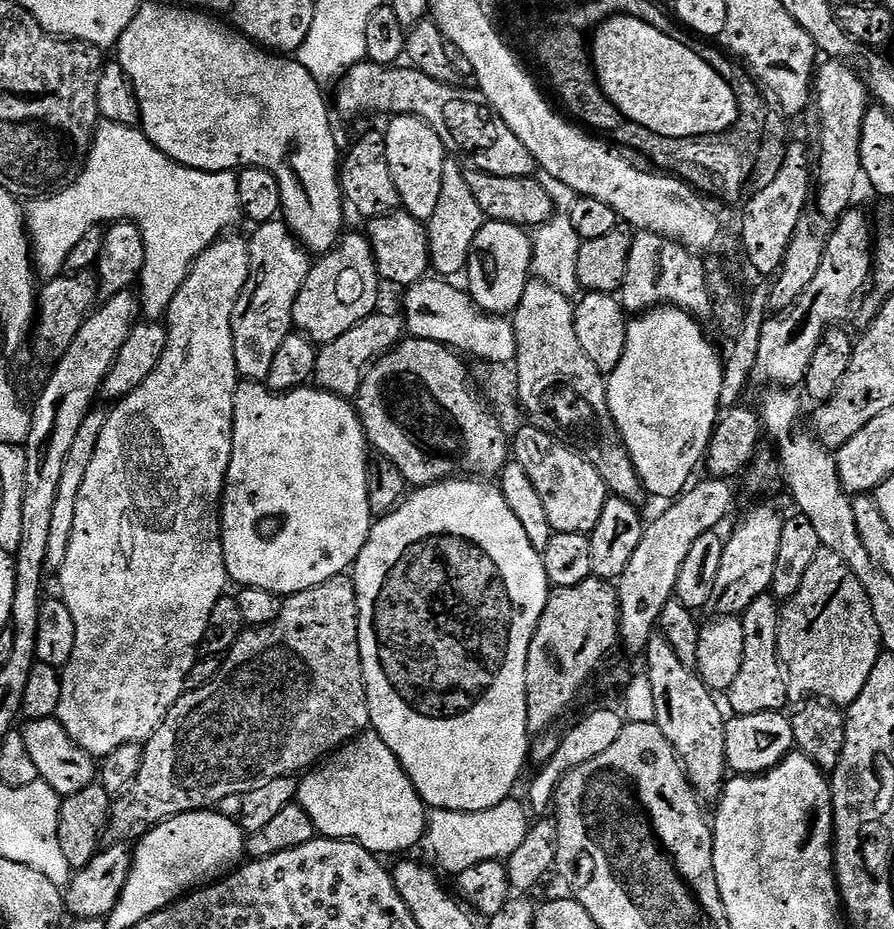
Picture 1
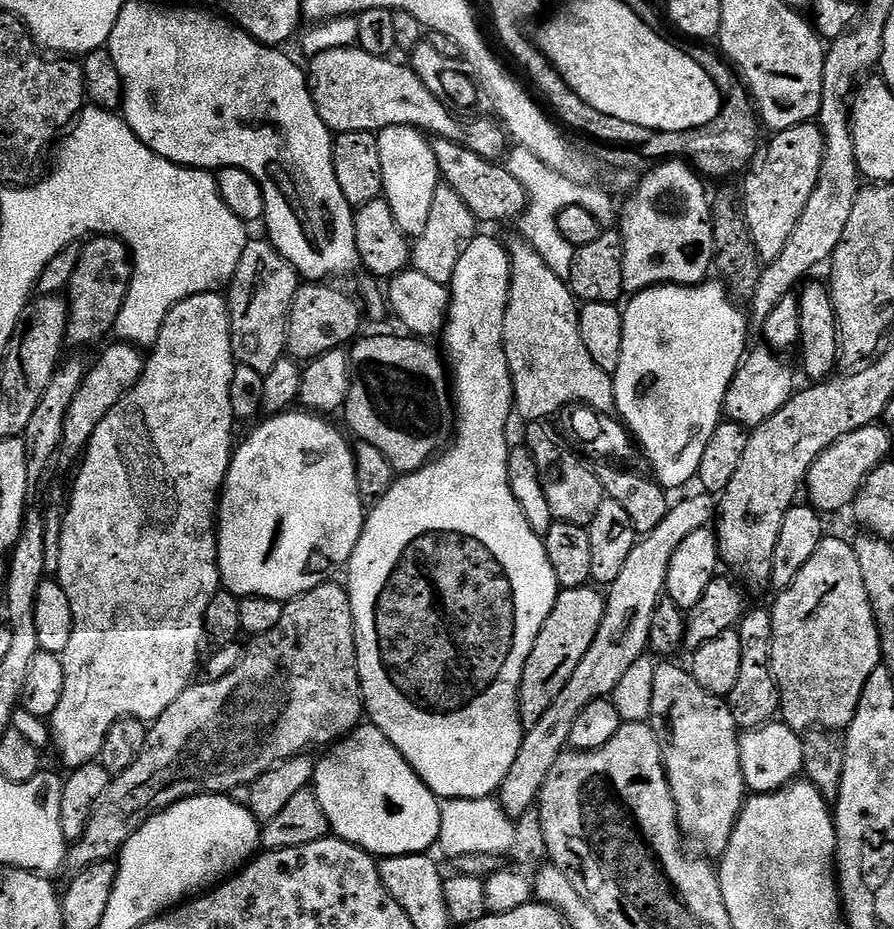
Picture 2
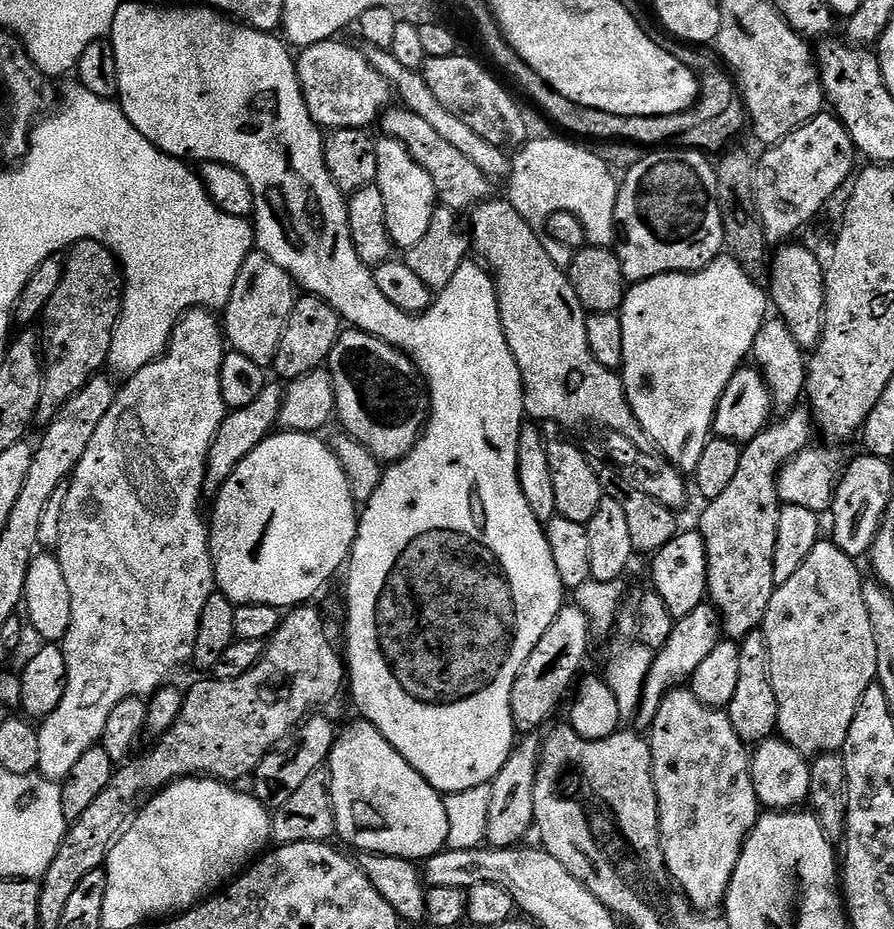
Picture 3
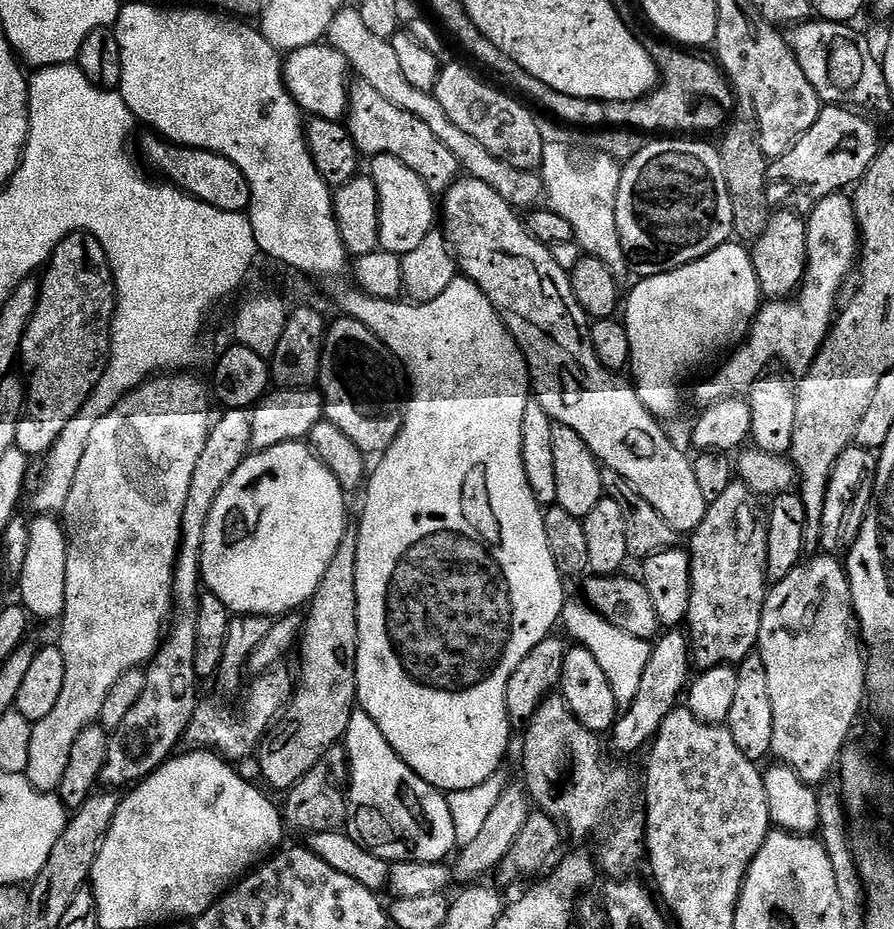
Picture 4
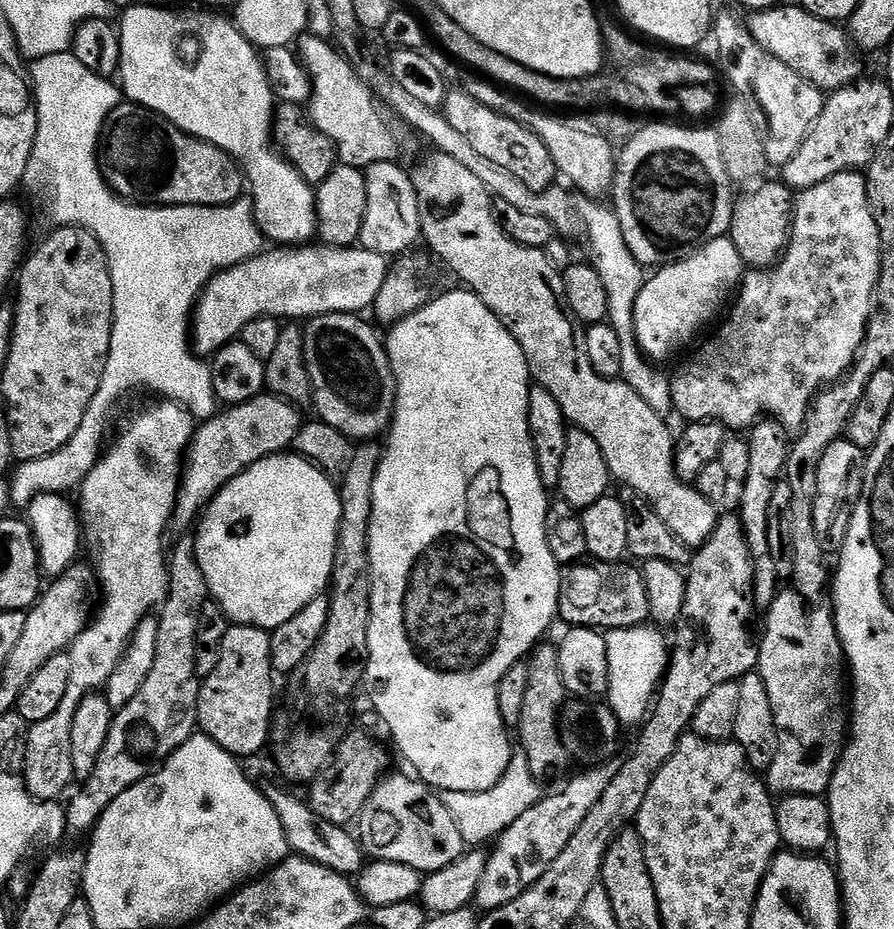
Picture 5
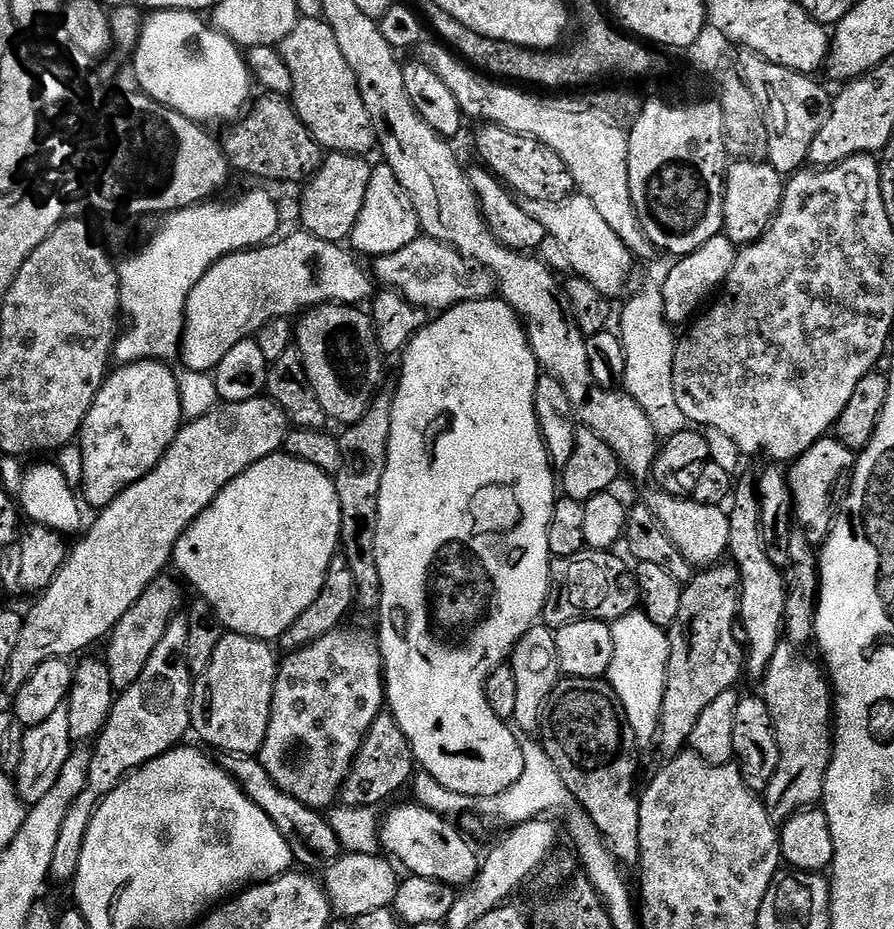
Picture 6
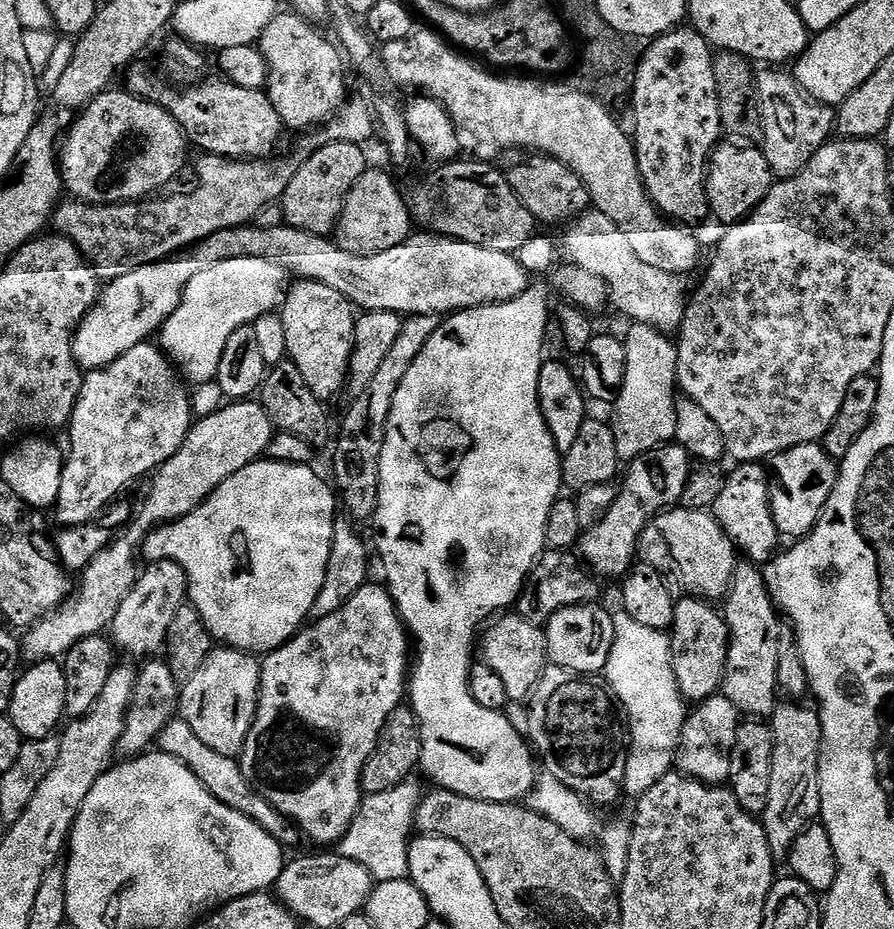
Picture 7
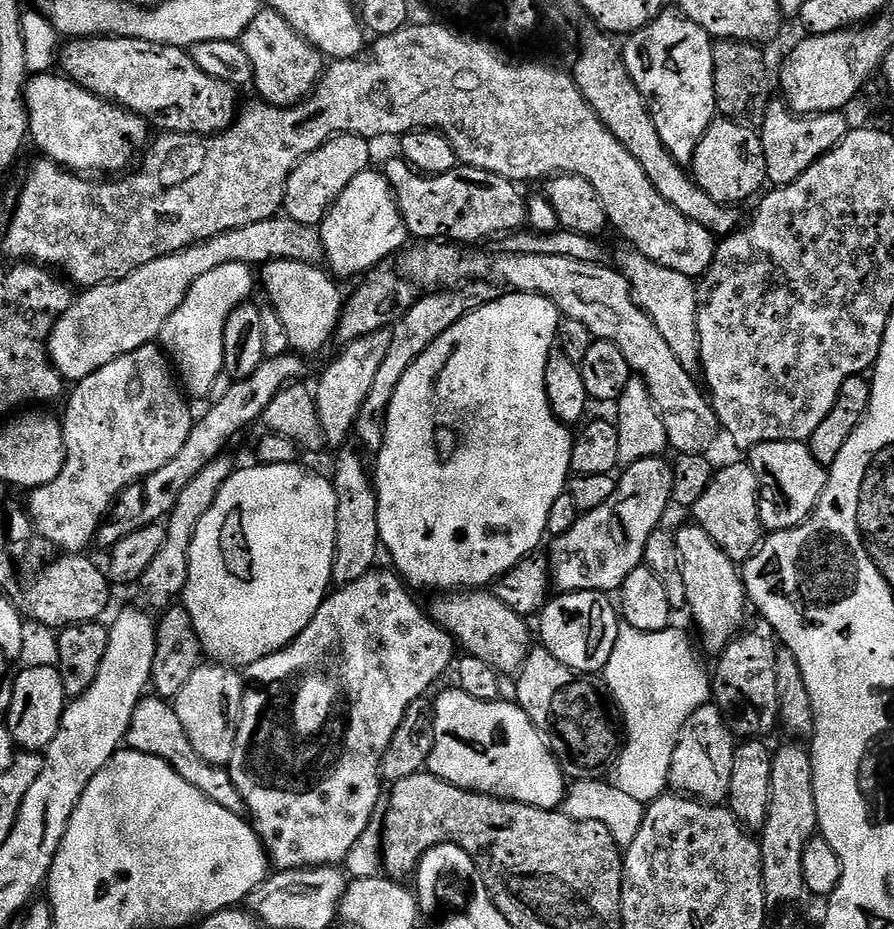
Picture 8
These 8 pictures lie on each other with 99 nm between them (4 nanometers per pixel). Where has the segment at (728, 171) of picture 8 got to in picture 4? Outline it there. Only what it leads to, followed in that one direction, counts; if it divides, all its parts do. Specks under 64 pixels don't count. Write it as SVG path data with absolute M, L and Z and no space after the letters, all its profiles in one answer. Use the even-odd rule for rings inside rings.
M791 210L773 211L768 217L766 230L762 230L750 251L761 293L769 301L791 297L804 280L804 271L808 265L808 225L805 217Z

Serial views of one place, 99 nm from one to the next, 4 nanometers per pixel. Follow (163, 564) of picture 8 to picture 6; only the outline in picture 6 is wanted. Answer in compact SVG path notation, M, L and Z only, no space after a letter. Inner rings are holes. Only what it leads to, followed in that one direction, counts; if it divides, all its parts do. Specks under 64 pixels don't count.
M163 574L152 581L108 636L108 648L104 653L104 659L110 670L110 680L118 692L128 689L138 680L146 662L150 660L150 654L154 652L159 639L166 634L166 628L179 611L180 590L175 580L168 576Z

